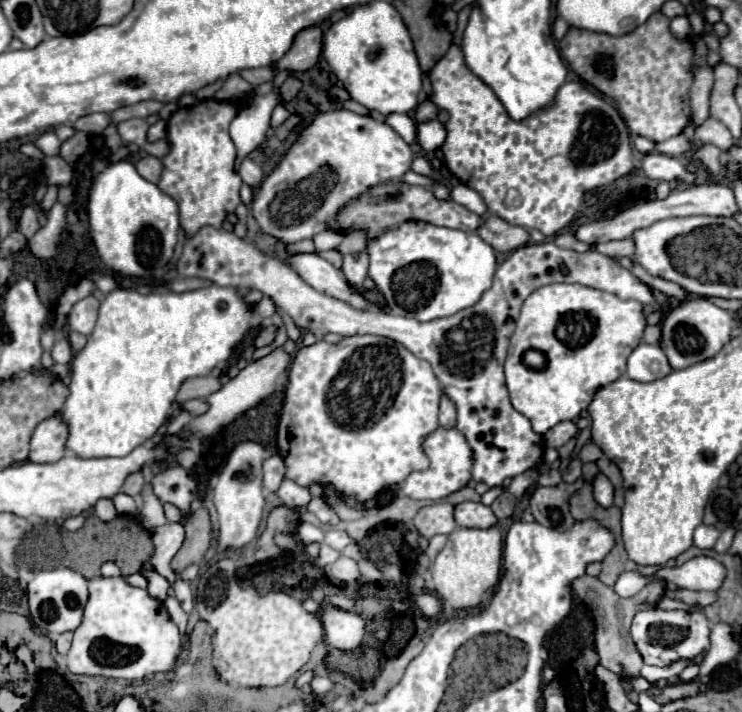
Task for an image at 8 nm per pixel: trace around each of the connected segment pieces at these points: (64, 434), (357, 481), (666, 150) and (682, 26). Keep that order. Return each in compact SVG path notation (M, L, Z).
M56 413L36 427L30 441L28 459L34 463L58 461L66 455L66 441L68 441L68 425L64 423L62 415Z
M354 335L354 337L344 337L338 345L318 341L310 347L302 347L296 353L292 367L290 367L290 373L288 373L288 389L286 389L280 425L278 425L278 447L280 447L280 453L286 461L286 467L288 467L286 477L296 481L298 485L304 485L304 487L308 487L310 483L328 483L344 495L354 495L358 501L372 499L384 487L400 485L412 471L420 471L420 469L428 467L428 459L422 453L422 441L430 431L434 431L438 427L440 393L442 393L442 387L440 387L436 375L432 373L430 363L426 363L424 359L418 359L406 347L402 347L400 343L396 343L392 339L376 337L376 335Z
M684 133L672 137L672 139L666 139L662 143L656 143L656 151L658 153L664 153L664 155L672 155L672 157L678 157L682 153L686 153L690 149L690 141L684 139Z
M674 17L670 23L670 31L678 37L678 39L692 39L692 31L690 31L690 23L688 17Z

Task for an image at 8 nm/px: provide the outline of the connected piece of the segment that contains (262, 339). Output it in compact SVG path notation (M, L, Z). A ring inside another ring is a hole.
M266 325L262 331L260 331L260 335L256 337L258 339L258 347L264 347L264 345L270 345L272 341L274 341L274 337L276 337L276 331L278 331L278 327L276 325Z

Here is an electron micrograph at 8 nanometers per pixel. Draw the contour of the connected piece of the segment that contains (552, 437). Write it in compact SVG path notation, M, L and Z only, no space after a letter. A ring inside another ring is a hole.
M562 421L558 423L556 427L552 427L546 435L544 435L544 441L548 447L556 447L560 449L564 443L568 443L574 435L578 433L578 427L572 423L572 421Z

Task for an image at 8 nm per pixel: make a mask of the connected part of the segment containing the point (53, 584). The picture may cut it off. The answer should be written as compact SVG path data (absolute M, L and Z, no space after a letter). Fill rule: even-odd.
M68 567L52 569L52 571L40 571L30 583L28 583L28 605L30 615L36 627L44 633L58 635L64 631L74 631L82 623L82 609L88 601L88 587L86 579Z

